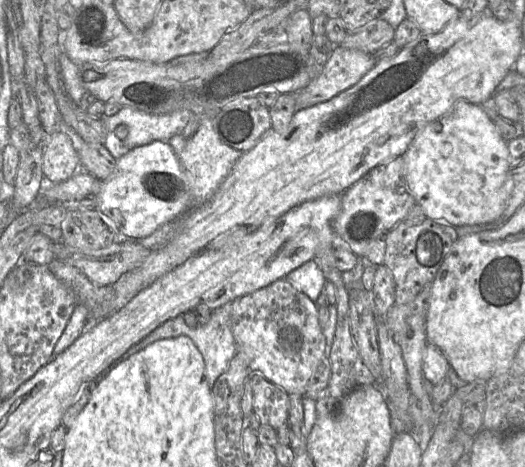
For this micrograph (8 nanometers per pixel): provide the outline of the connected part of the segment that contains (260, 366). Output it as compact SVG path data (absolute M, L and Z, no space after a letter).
M283 279L241 297L233 301L231 311L232 333L238 352L248 356L252 372L262 374L288 394L304 396L310 377L326 351L326 339L318 321L318 312L316 302Z

